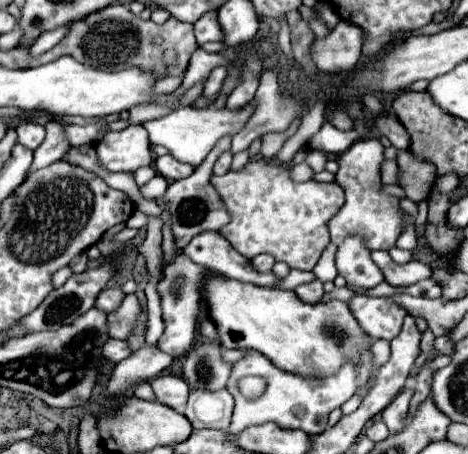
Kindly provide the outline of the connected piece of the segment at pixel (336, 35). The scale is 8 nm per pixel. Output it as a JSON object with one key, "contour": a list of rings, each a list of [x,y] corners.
{"contour":[[[342,20],[336,28],[332,28],[328,38],[316,38],[312,46],[312,60],[324,74],[344,74],[358,64],[360,48],[362,30]]]}

